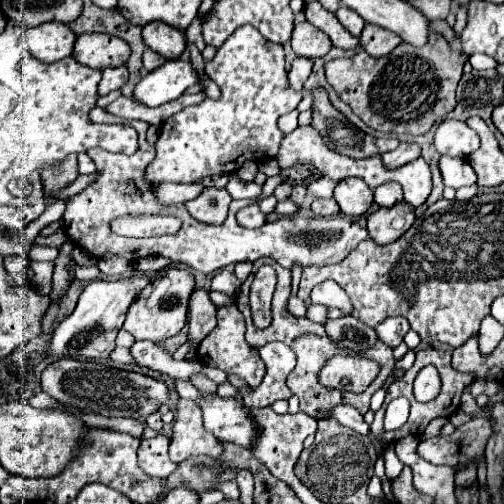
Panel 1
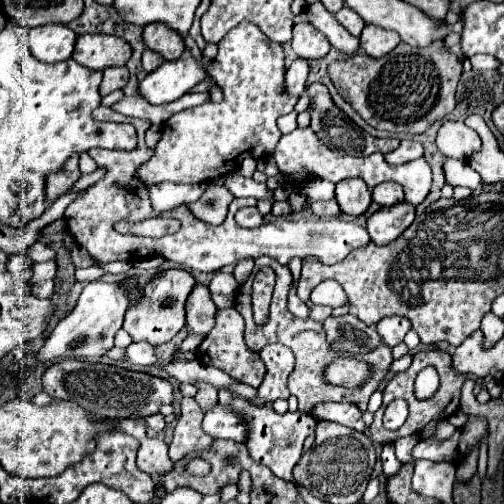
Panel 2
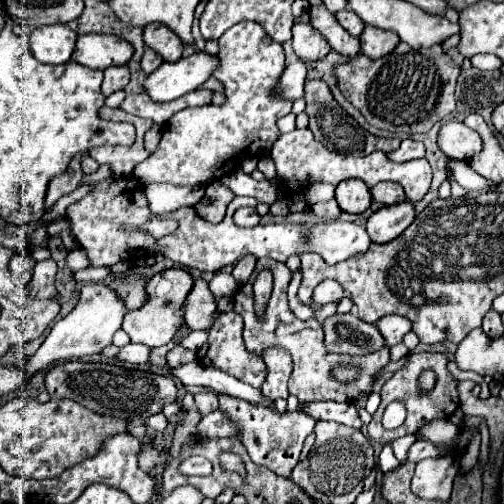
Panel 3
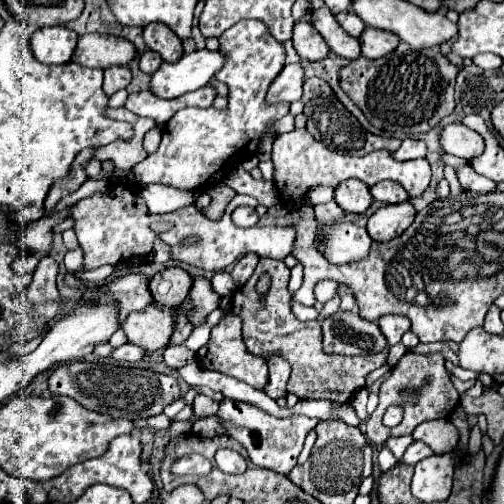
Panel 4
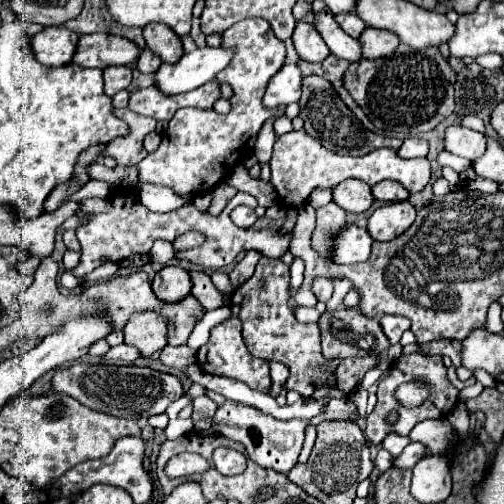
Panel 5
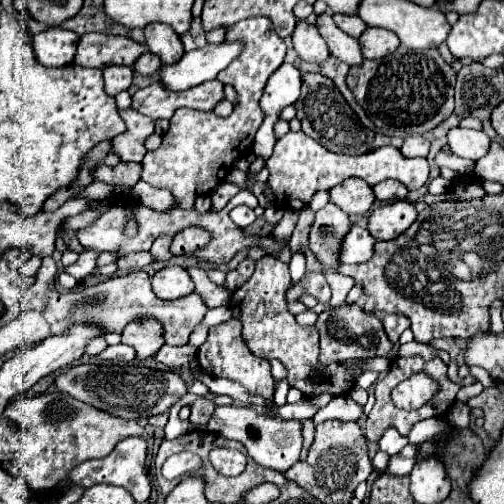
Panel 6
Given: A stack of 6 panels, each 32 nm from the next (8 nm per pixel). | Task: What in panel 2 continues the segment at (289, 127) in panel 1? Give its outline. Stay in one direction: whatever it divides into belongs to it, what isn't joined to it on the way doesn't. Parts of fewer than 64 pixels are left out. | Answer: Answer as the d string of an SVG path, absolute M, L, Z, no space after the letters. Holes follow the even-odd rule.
M290 112L290 114L286 114L286 116L280 116L280 120L278 120L278 128L280 128L280 132L282 134L288 134L288 132L292 132L294 128L296 128L296 112Z

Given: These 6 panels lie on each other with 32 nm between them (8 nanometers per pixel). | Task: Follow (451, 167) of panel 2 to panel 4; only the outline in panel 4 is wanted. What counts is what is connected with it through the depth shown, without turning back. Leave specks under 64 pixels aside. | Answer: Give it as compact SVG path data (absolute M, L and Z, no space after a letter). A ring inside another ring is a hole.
M470 164L460 166L456 170L456 176L458 176L458 182L462 184L464 190L470 190L470 192L488 192L488 190L492 192L492 190L496 190L496 182L476 174Z

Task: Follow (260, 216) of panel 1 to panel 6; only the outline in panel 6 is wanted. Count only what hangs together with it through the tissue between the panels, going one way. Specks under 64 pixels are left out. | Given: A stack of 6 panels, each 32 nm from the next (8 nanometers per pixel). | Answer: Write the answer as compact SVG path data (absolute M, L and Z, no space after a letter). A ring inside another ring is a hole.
M236 206L232 212L230 212L230 218L232 222L238 226L238 228L246 228L250 226L254 220L256 220L256 214L252 208L248 206Z

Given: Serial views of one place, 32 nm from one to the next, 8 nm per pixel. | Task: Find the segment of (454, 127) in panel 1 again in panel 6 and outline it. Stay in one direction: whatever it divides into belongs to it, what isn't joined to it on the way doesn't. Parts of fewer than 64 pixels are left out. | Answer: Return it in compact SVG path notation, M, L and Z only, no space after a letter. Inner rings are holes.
M450 128L448 130L448 146L452 154L468 160L480 160L488 152L490 138L482 130L468 130L468 128Z

